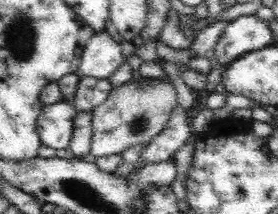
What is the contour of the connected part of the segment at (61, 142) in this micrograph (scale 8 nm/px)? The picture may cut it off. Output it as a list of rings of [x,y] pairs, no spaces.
[[[57,101],[43,106],[37,119],[37,132],[41,144],[52,149],[66,149],[74,135],[74,119],[78,115],[74,103]]]

